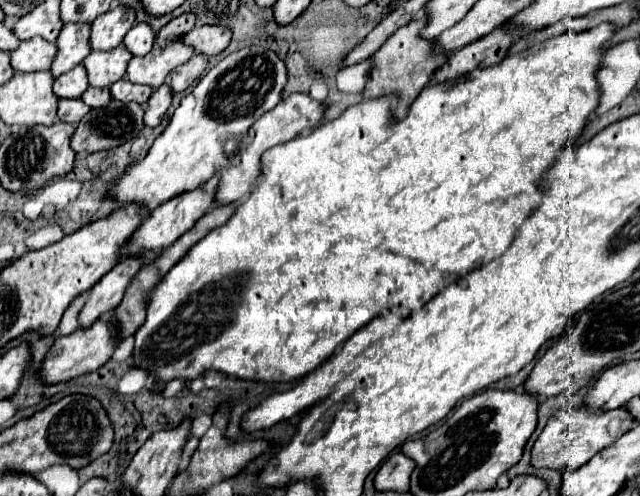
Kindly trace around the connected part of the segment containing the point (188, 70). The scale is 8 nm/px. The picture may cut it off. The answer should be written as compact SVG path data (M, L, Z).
M195 53L185 65L181 65L179 69L169 73L169 87L173 93L181 93L185 91L191 83L195 83L201 73L207 69L207 57Z

